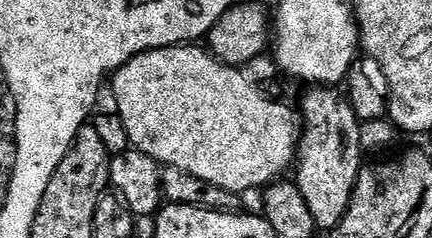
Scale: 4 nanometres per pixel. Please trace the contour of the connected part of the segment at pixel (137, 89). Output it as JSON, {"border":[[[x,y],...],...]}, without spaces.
{"border":[[[192,43],[178,44],[176,48],[160,48],[159,50],[151,50],[139,54],[135,58],[131,58],[116,72],[112,73],[111,84],[113,80],[113,100],[117,103],[115,107],[116,116],[121,119],[123,126],[127,126],[127,138],[130,145],[136,151],[147,154],[158,165],[168,166],[170,168],[178,168],[179,170],[187,170],[187,174],[195,174],[195,178],[203,178],[203,182],[211,182],[211,186],[219,186],[228,192],[244,194],[252,188],[258,190],[264,189],[266,186],[274,183],[285,171],[290,171],[291,165],[294,163],[299,147],[299,116],[296,111],[293,112],[285,104],[280,104],[277,100],[268,100],[247,77],[241,68],[232,68],[229,64],[222,64],[221,61],[213,57],[213,53],[204,47],[194,46]]]}

